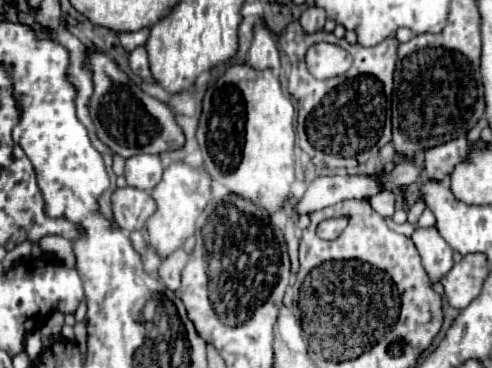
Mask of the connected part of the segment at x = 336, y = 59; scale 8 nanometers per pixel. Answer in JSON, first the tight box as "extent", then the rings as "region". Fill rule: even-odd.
{"extent":[305,43,347,79],"region":[[[333,43],[311,45],[305,55],[307,69],[317,79],[329,79],[329,77],[343,75],[347,71],[347,67],[343,67],[345,55],[347,55],[347,51]]]}

